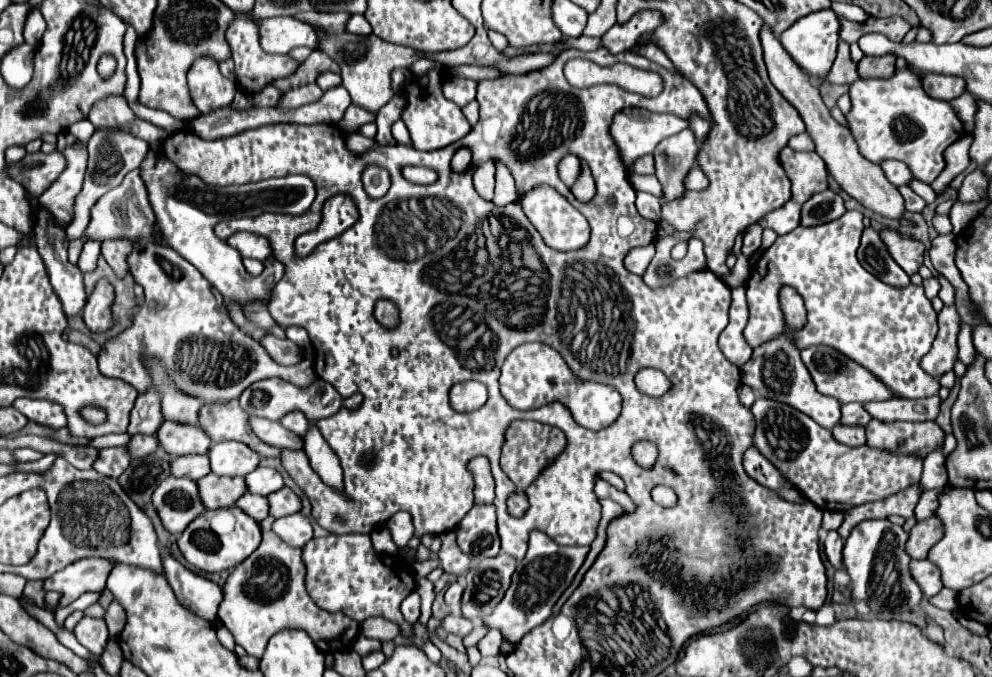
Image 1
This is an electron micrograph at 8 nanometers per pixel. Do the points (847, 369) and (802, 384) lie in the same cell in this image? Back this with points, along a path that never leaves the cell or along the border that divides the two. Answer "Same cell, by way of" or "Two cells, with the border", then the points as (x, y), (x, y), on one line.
Two cells, with the border (801, 352), (803, 364), (805, 364), (809, 374), (811, 374), (811, 378), (816, 384), (816, 389), (825, 396), (836, 398), (842, 405)

